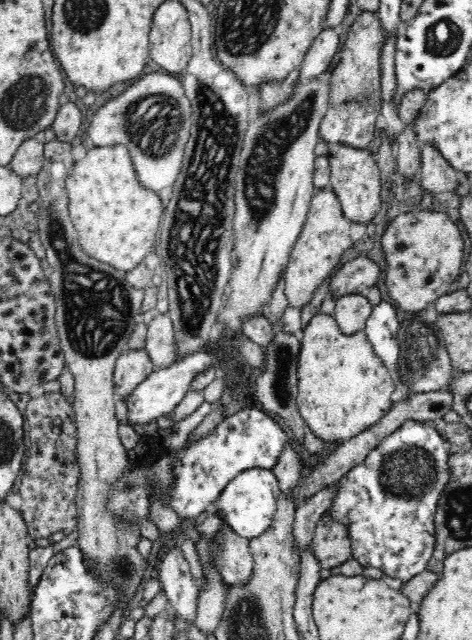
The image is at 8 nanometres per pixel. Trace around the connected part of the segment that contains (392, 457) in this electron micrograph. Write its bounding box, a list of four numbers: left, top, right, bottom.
[326,419,453,582]

